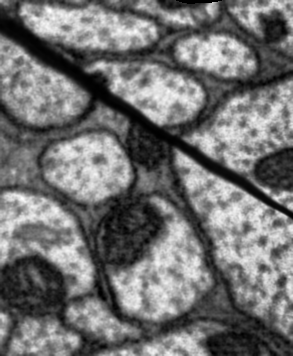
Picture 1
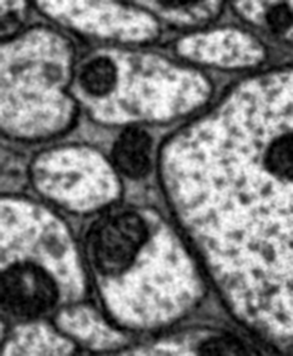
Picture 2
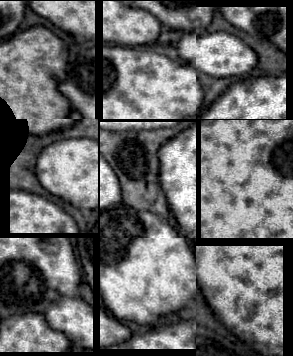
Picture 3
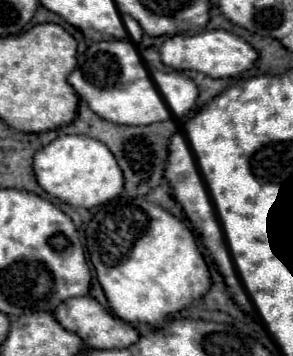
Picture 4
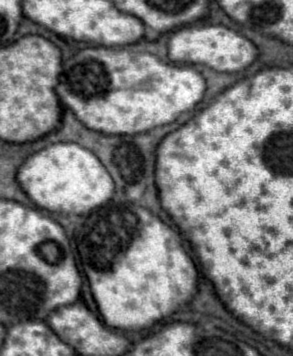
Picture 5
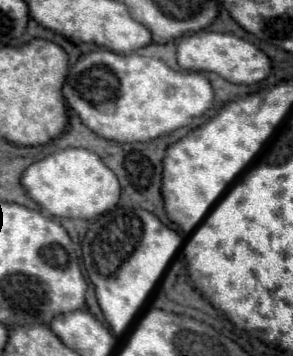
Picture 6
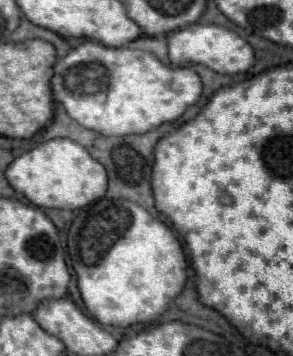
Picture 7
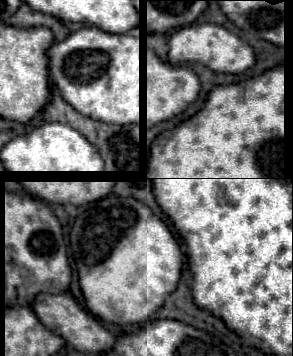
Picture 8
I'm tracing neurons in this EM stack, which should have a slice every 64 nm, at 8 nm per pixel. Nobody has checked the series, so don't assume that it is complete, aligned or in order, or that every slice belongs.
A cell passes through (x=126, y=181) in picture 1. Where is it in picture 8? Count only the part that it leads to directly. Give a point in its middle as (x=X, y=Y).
(x=55, y=159)

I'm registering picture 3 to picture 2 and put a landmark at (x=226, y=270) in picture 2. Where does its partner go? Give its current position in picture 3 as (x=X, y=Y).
(x=216, y=278)

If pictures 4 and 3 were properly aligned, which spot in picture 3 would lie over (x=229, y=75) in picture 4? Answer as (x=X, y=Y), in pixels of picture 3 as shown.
(x=230, y=76)

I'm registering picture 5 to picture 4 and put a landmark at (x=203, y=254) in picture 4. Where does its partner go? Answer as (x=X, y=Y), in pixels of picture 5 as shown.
(x=194, y=260)

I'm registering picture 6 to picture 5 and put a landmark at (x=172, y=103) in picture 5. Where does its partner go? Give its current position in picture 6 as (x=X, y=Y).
(x=181, y=109)

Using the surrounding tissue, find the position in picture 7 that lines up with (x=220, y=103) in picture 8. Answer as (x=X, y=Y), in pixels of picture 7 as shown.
(x=221, y=103)

